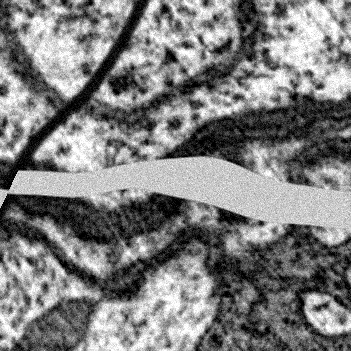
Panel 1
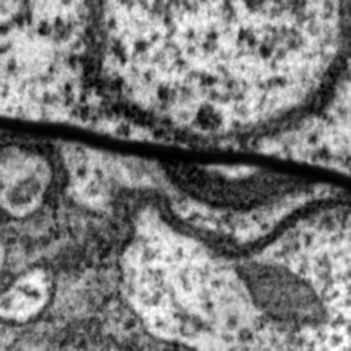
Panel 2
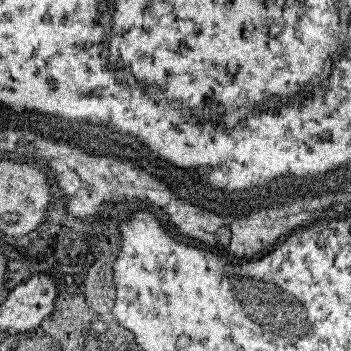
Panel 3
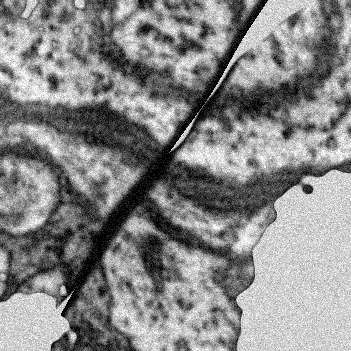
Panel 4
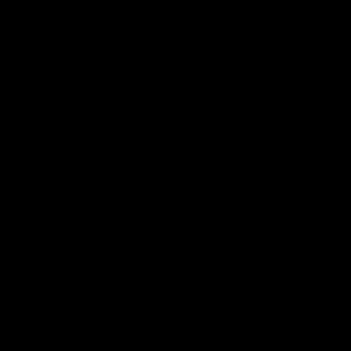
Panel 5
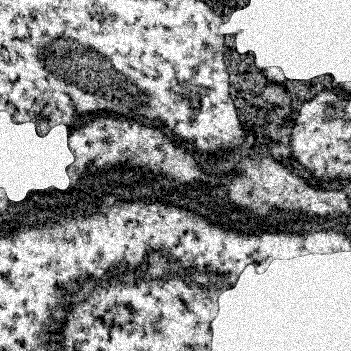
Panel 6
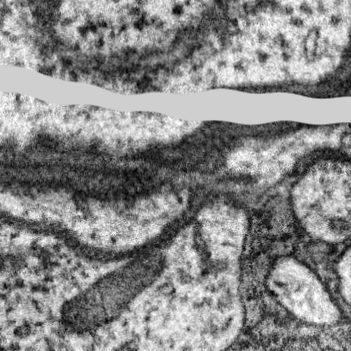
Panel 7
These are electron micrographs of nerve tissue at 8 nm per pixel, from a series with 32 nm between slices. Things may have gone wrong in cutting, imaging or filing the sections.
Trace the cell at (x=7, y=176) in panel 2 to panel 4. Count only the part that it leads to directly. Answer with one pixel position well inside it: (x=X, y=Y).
(x=16, y=192)

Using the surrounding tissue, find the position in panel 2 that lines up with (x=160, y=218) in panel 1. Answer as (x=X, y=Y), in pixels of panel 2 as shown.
(x=181, y=189)

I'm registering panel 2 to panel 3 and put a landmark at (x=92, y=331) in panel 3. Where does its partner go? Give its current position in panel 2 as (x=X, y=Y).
(x=95, y=319)

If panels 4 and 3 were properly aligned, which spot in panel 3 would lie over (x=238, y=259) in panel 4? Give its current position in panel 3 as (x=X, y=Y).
(x=237, y=255)

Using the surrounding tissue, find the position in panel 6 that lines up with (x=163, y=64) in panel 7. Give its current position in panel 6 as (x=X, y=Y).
(x=177, y=274)

